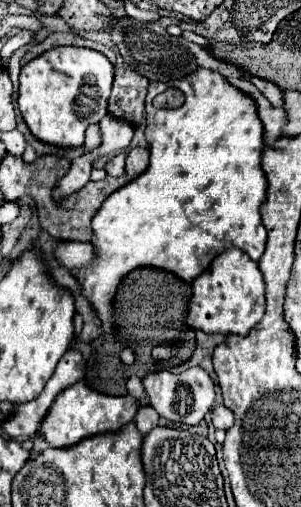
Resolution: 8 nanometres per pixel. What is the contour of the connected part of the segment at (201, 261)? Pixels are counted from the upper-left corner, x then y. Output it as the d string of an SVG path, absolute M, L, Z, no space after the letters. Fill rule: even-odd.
M198 70L194 72L194 76L186 76L182 80L176 80L176 82L170 82L170 84L150 84L148 86L148 96L146 96L146 140L150 144L150 166L146 168L146 172L142 176L138 176L136 180L132 180L130 184L122 186L118 192L112 192L106 202L102 204L102 208L96 212L94 216L94 222L92 222L92 240L90 244L94 246L96 250L96 258L84 268L84 270L70 270L70 274L78 280L80 288L82 288L82 296L88 298L88 302L92 304L100 324L102 324L102 332L104 334L110 334L112 332L112 298L116 296L116 290L118 290L118 284L122 282L124 276L128 276L128 272L136 270L136 268L160 268L160 270L166 270L166 272L172 272L176 274L182 282L192 282L194 278L198 278L208 266L210 262L214 260L214 256L218 256L220 252L224 252L226 248L240 248L244 250L254 262L262 256L264 248L266 248L266 228L262 226L262 218L260 218L260 204L264 202L264 196L266 196L266 188L268 188L268 182L266 182L266 176L260 168L260 158L262 158L262 122L258 120L258 114L254 112L254 102L250 100L250 96L242 96L242 92L238 92L236 88L230 88L230 84L226 84L222 80L222 76L218 76L216 72L206 72L206 70ZM168 88L178 88L182 90L184 94L184 104L176 110L158 110L152 106L152 100L168 90Z

